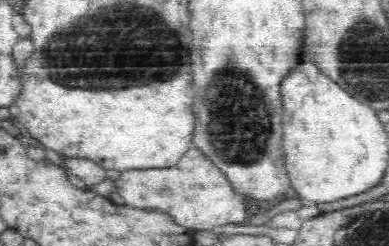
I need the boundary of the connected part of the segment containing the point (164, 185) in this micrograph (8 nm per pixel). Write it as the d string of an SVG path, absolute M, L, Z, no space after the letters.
M194 145L186 150L186 153L178 160L176 165L164 168L122 169L118 177L112 179L112 181L114 182L115 191L124 199L126 205L161 209L186 227L212 229L216 225L243 224L249 217L249 210L245 205L245 201L238 198L238 196L234 196L226 176L222 175L220 169L212 165L206 157L202 157L202 153Z

